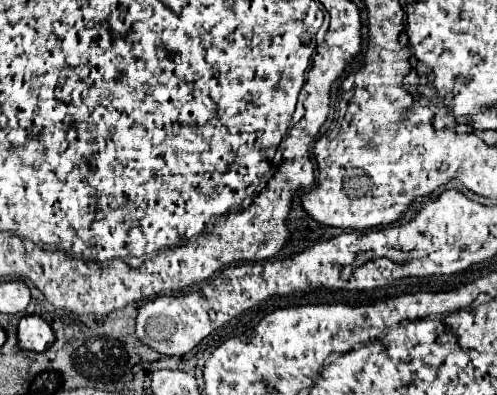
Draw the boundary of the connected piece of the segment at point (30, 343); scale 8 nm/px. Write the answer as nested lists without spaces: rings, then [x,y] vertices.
[[[25,315],[19,321],[17,327],[17,347],[21,351],[33,351],[33,353],[43,353],[49,349],[55,341],[55,335],[41,317],[37,315]]]

